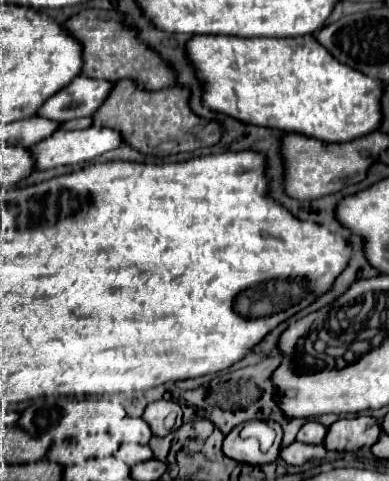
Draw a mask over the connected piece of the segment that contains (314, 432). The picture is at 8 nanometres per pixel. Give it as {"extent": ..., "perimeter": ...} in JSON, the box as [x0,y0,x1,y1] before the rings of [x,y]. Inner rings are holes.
{"extent":[296,421,326,445],"perimeter":[[[306,421],[306,423],[302,425],[296,441],[318,445],[318,443],[324,441],[324,437],[326,437],[326,427],[324,427],[322,423],[318,423],[318,421]]]}

